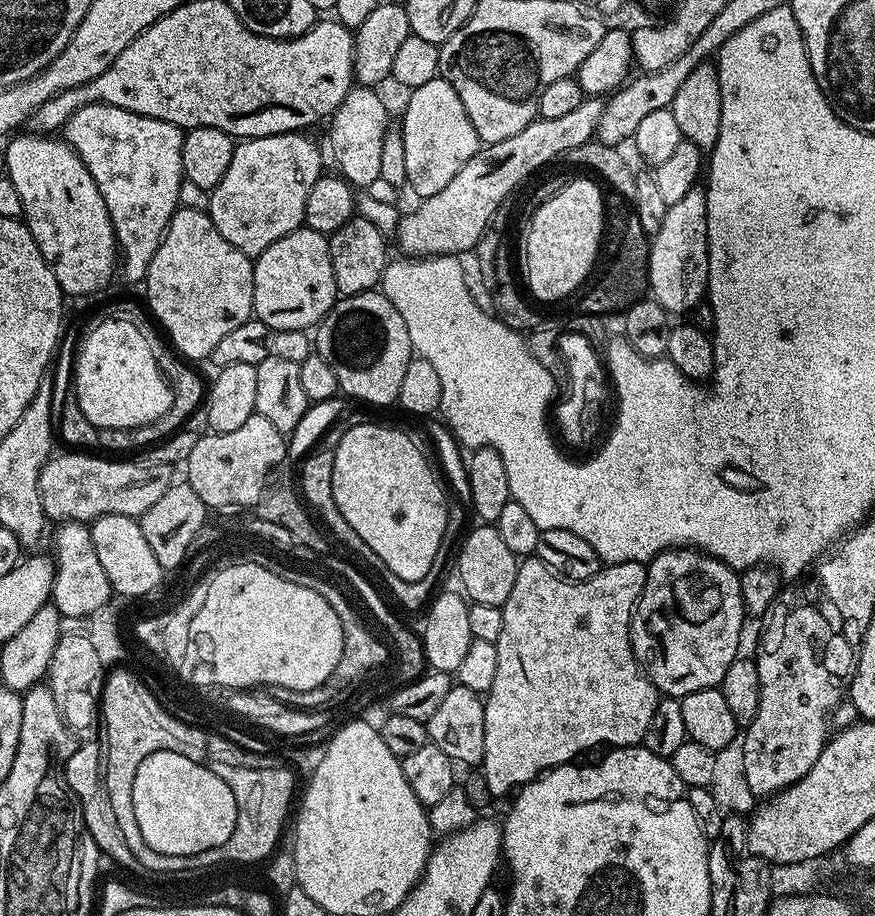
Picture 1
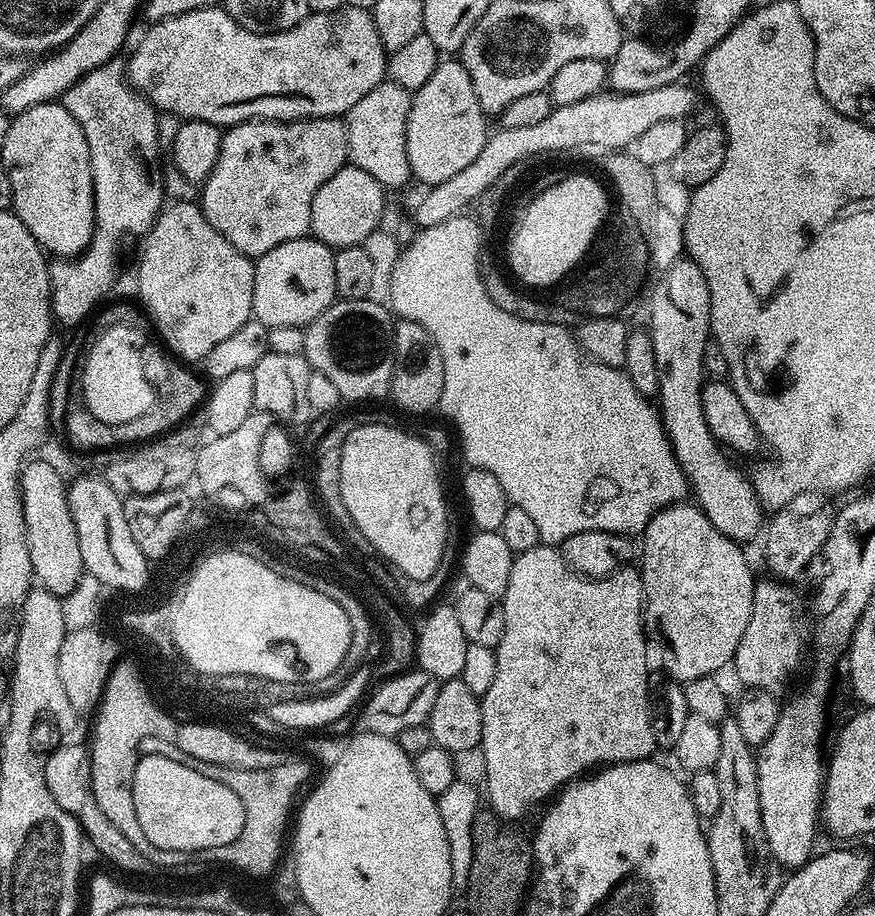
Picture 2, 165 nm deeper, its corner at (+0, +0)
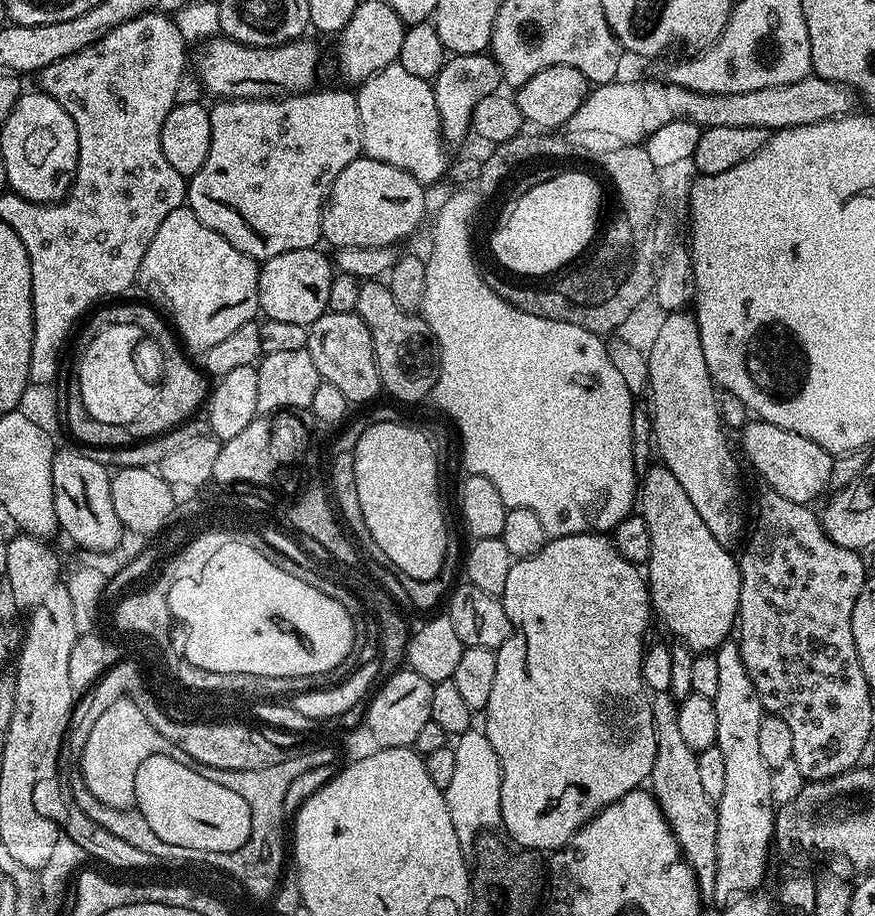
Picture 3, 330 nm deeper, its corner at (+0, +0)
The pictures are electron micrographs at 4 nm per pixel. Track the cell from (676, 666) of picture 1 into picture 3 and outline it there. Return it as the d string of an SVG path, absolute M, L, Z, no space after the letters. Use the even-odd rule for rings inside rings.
M656 462L653 468L643 469L642 479L638 484L638 512L644 517L644 521L650 526L650 558L646 565L646 583L648 586L648 595L650 597L650 608L656 616L677 636L679 643L685 648L689 648L694 654L712 654L721 644L729 639L728 636L733 635L734 629L738 624L740 615L740 566L735 555L731 556L729 549L725 545L718 542L718 538L714 538L714 534L710 534L706 522L702 522L698 510L694 510L694 505L690 502L690 497L686 495L686 490L682 490L682 486L678 482L678 478L674 478L674 474L670 474L670 470L662 462Z

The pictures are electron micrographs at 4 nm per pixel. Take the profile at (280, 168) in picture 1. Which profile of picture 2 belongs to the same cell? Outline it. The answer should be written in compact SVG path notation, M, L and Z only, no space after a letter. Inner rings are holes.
M335 116L313 120L247 120L245 124L231 125L220 137L218 162L202 185L204 193L198 203L204 210L204 217L233 244L239 252L255 258L282 246L282 242L302 240L312 227L310 206L318 186L349 163L348 126Z

